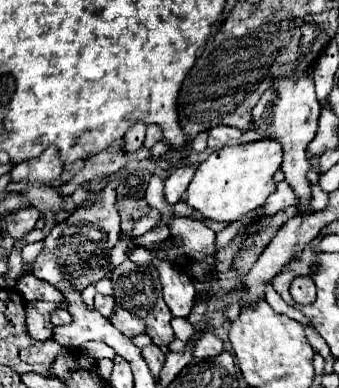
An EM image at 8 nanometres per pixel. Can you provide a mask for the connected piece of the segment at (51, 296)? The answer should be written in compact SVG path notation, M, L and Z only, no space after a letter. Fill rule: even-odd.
M22 275L20 277L20 295L26 301L50 301L56 305L64 303L64 295L50 283L44 283L36 279L34 275Z

